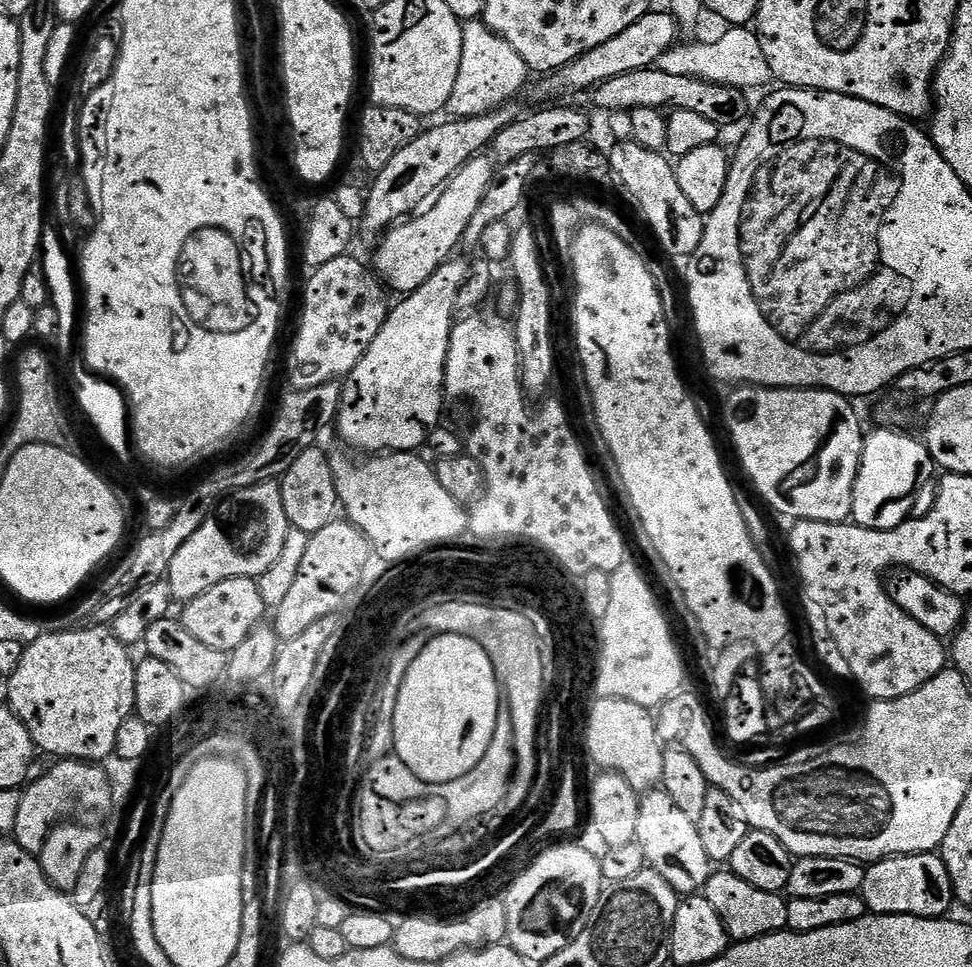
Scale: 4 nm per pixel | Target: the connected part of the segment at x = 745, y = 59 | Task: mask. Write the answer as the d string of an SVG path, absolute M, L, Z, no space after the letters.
M732 26L721 34L717 40L709 44L694 44L684 50L677 49L674 70L682 76L690 76L693 80L705 80L711 84L720 84L724 88L760 88L767 80L773 79L770 66L766 62L766 54L762 54L762 46L755 31L748 26Z

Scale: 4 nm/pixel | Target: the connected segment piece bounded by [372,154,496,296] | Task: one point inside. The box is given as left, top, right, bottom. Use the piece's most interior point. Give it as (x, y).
(410, 253)

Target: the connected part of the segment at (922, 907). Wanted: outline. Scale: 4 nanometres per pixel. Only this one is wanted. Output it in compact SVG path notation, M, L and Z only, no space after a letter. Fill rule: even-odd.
M915 852L909 856L888 856L885 860L869 863L864 870L864 881L859 895L864 897L865 909L873 916L921 916L927 920L944 918L954 908L950 874L936 852Z

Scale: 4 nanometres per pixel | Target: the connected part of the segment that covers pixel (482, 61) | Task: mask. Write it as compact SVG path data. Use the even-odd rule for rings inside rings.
M483 19L470 20L464 24L462 34L462 62L458 66L458 82L454 82L454 94L450 98L447 111L453 117L481 116L487 112L494 112L498 108L505 107L511 96L516 96L524 88L524 83L530 77L530 70L522 58L518 58L518 50L510 46L501 36L496 36L489 30Z

